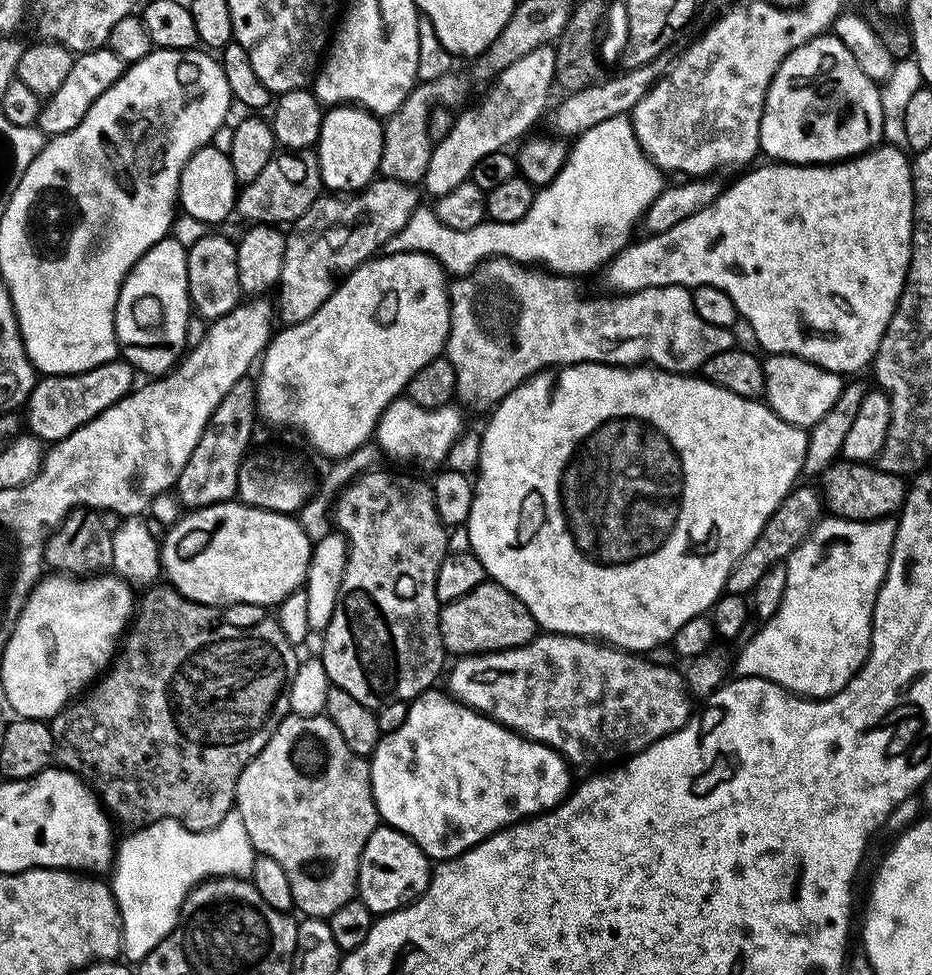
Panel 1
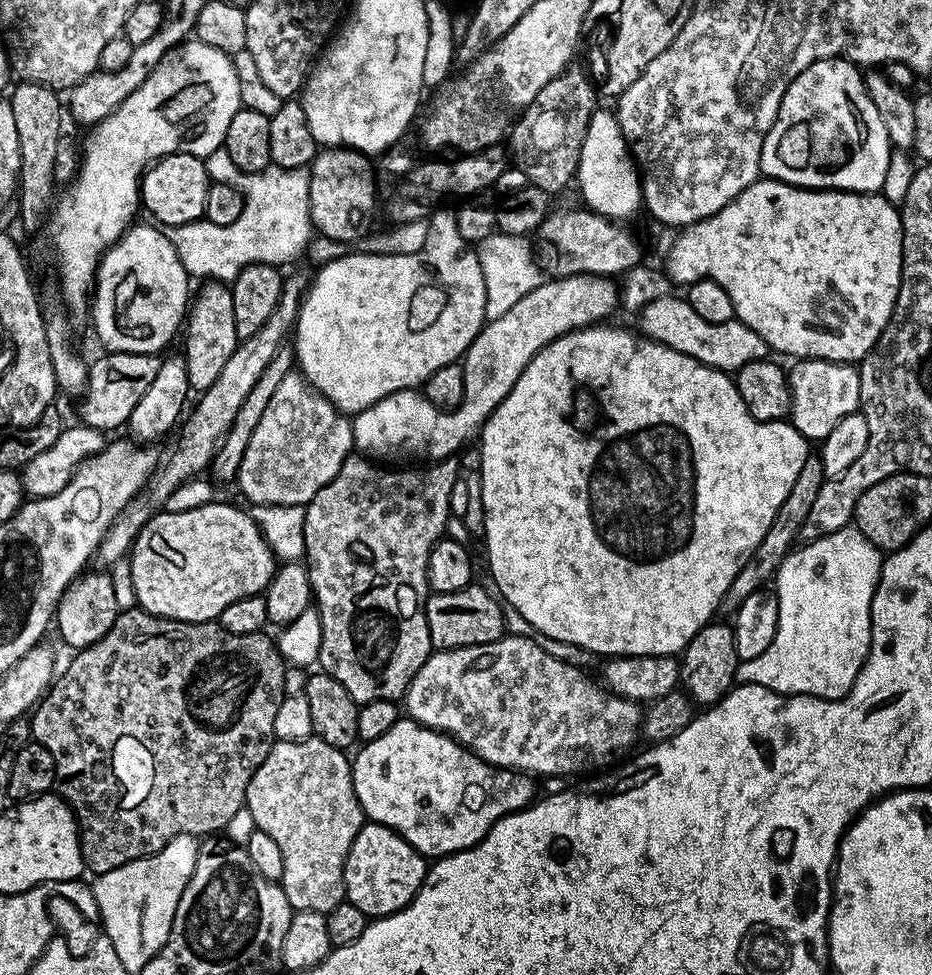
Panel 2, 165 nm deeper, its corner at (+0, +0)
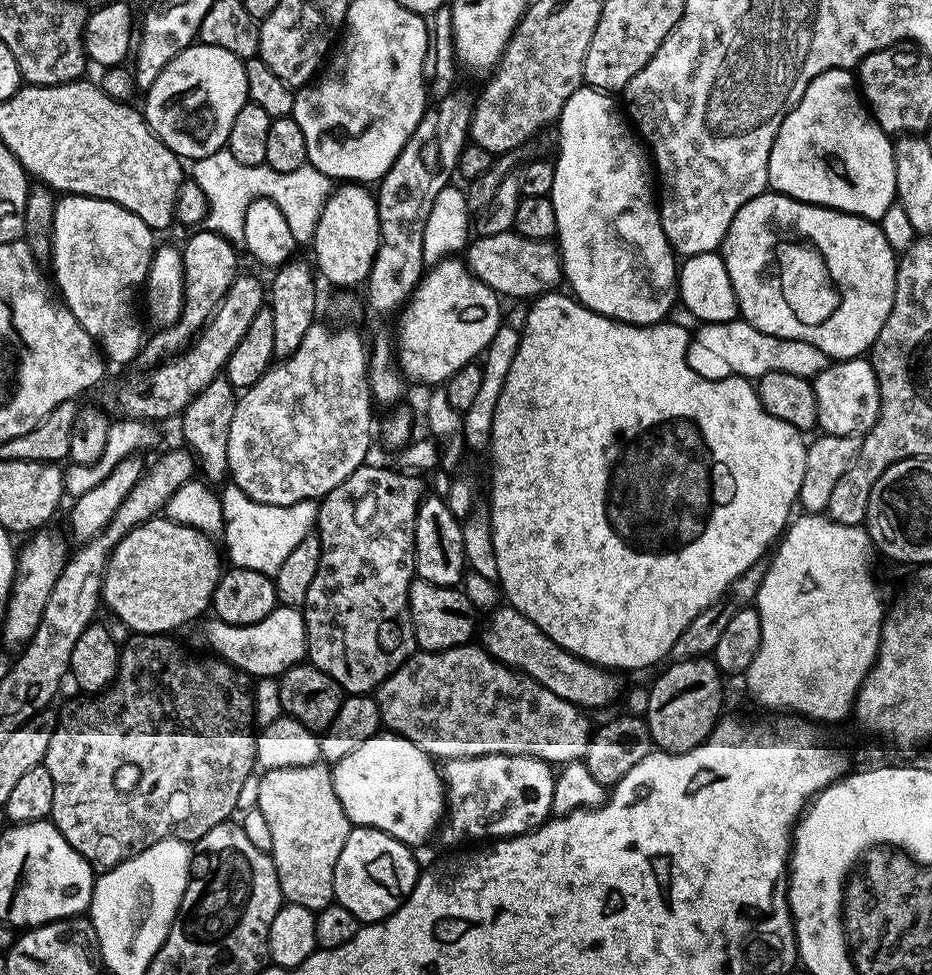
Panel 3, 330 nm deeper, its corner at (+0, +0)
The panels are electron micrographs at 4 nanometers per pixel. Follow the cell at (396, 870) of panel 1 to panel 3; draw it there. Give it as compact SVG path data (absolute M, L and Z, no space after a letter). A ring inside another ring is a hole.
M353 827L346 838L346 846L342 846L342 854L338 854L338 866L334 866L334 900L335 903L346 906L350 914L354 914L362 922L384 920L397 912L412 892L416 884L418 867L412 857L413 849L395 840L390 834L378 831L377 828Z

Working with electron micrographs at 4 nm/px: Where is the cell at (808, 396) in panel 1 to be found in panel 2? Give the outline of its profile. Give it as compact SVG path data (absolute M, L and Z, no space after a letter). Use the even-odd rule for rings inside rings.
M800 358L788 372L792 410L790 422L809 442L822 442L850 414L860 407L860 374L851 363Z

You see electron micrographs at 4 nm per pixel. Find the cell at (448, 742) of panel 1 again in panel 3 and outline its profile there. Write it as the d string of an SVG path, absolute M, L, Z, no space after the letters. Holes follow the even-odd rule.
M381 731L375 736L366 738L358 750L346 754L337 764L331 765L334 794L338 794L338 802L342 802L342 810L354 826L361 828L377 828L380 832L390 834L403 844L417 846L423 840L433 839L446 815L446 793L441 769L437 761L423 752L414 742L395 732Z

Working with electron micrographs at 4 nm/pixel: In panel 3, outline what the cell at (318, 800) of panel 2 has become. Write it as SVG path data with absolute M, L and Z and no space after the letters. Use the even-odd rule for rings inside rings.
M317 762L310 766L297 768L270 768L263 773L260 785L256 788L255 807L259 808L262 818L270 826L273 864L276 865L281 897L287 903L306 906L317 913L334 900L334 866L338 866L338 854L346 846L346 838L354 825L342 810L338 794L334 794L332 769L327 763Z

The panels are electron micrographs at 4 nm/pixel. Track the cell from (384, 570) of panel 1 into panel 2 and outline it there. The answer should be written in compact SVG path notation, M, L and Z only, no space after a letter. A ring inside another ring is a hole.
M353 454L342 462L342 470L304 508L304 555L308 570L308 577L312 583L312 594L314 607L320 615L322 622L322 642L320 643L319 667L328 675L341 684L350 694L350 698L356 701L357 705L368 704L372 700L395 701L403 697L408 684L412 681L412 675L417 672L423 664L428 661L434 649L430 642L430 630L426 626L426 614L424 613L424 602L429 595L428 587L428 559L430 550L445 535L447 518L450 515L450 494L451 487L461 475L460 461L456 458L437 460L425 463L423 466L404 466L401 472L391 472L391 467L381 466L371 459L360 454Z

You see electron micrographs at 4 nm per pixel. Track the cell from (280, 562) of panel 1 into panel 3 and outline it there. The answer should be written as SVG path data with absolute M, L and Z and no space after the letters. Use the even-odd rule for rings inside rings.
M153 518L147 520L145 524L140 524L137 528L131 528L120 541L116 543L116 549L112 551L112 556L108 560L108 565L104 571L104 591L102 593L102 604L105 609L113 616L117 616L136 634L172 634L175 633L175 628L180 628L183 624L188 624L191 620L196 620L205 611L209 611L212 595L216 589L216 584L220 580L222 565L220 565L220 556L222 560L222 552L216 549L217 542L211 535L205 532L200 532L191 524L179 524L177 521L172 521L167 518Z

